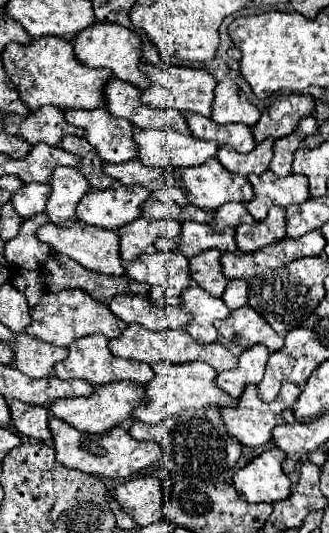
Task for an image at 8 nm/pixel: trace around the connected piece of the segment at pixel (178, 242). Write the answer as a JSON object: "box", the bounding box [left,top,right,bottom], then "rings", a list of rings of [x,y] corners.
{"box":[155,222,238,258],"rings":[[[182,222],[182,234],[173,239],[159,238],[155,248],[160,251],[180,252],[186,258],[194,258],[196,254],[210,248],[218,248],[222,252],[234,252],[238,250],[238,244],[234,242],[234,234],[236,234],[234,228],[214,232],[208,224]]]}

